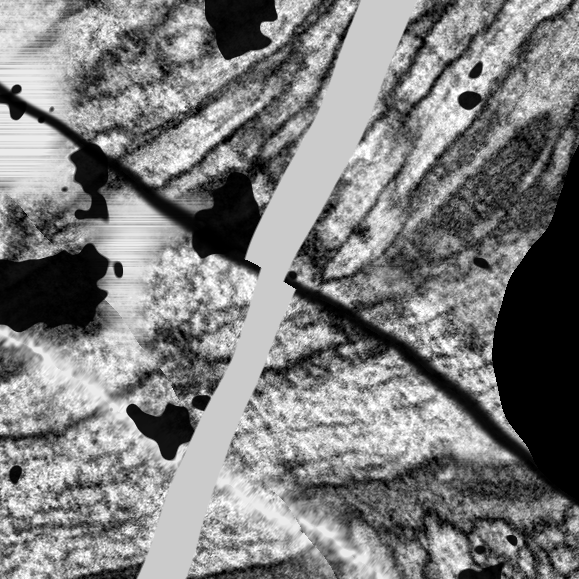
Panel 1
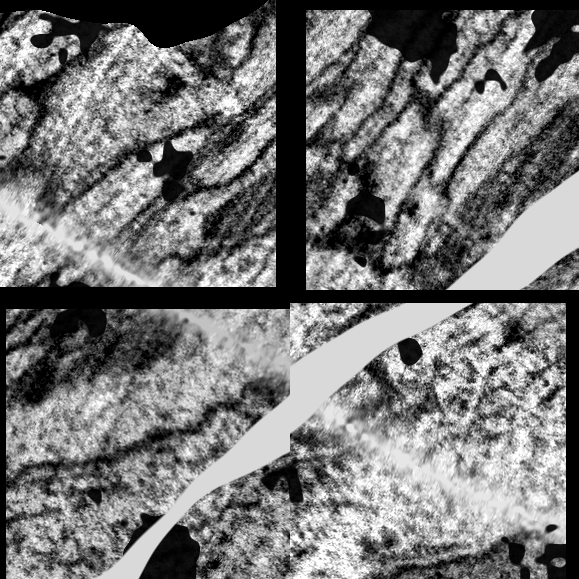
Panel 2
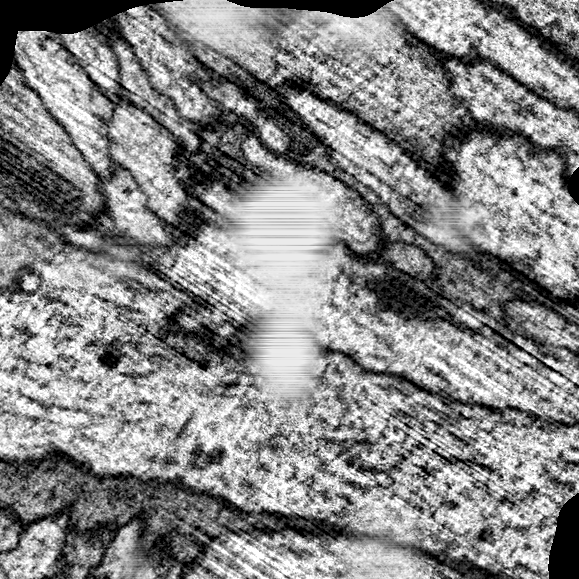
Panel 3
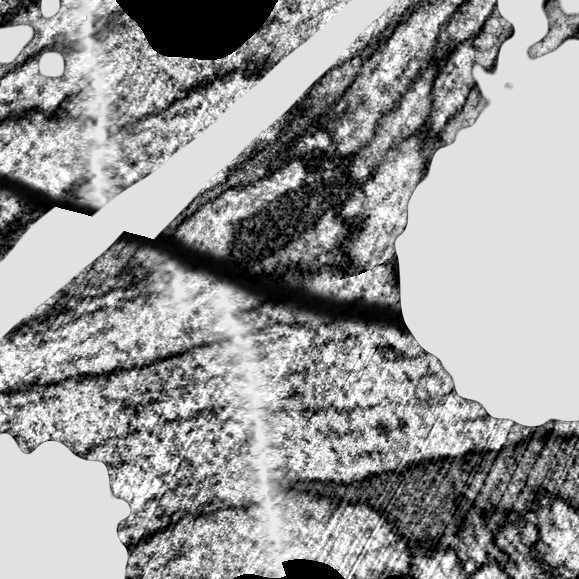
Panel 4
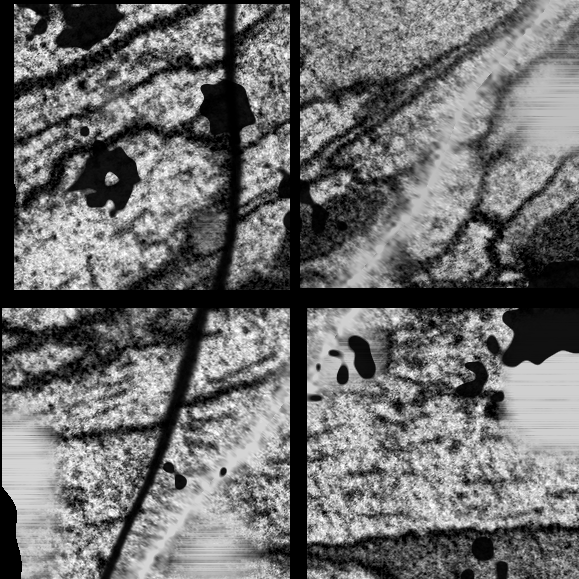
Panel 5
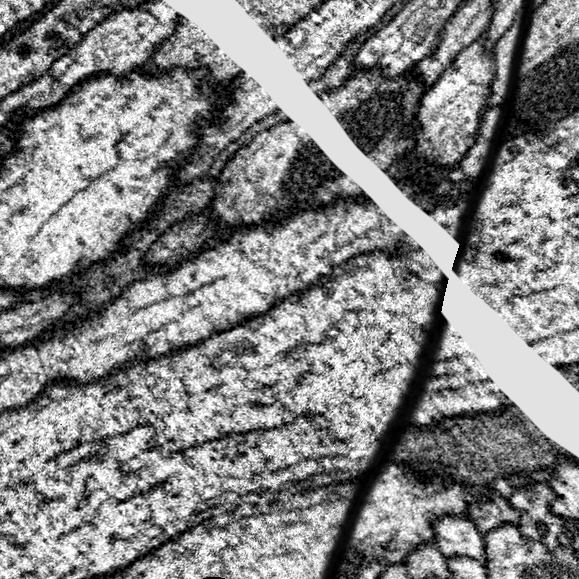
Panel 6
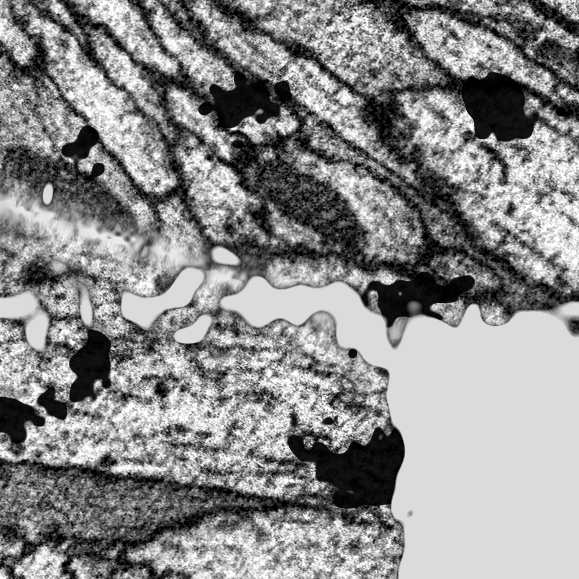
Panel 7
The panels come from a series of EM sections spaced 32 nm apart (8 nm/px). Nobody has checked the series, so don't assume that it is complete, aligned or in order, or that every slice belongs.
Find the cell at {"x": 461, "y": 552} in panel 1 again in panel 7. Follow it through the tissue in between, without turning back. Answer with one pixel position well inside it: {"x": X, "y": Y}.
{"x": 36, "y": 575}

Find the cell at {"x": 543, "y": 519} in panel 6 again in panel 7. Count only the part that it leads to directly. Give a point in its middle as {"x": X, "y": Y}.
{"x": 88, "y": 574}

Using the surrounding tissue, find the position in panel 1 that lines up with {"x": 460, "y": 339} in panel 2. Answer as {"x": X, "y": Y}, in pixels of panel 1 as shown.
{"x": 397, "y": 324}

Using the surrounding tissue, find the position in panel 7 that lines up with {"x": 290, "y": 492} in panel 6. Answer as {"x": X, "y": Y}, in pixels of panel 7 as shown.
{"x": 368, "y": 515}

